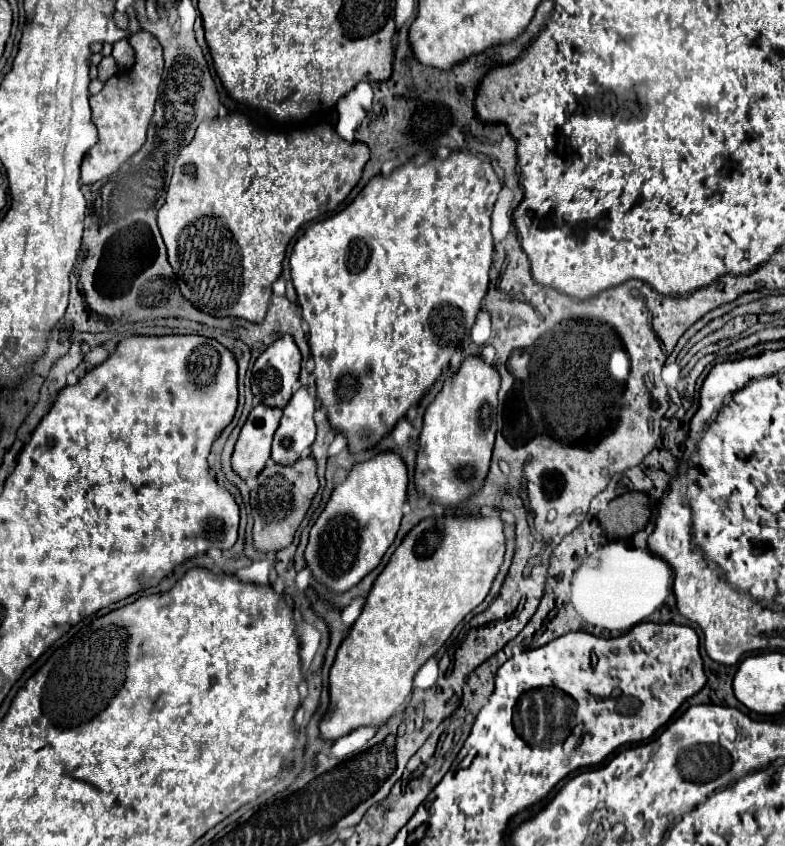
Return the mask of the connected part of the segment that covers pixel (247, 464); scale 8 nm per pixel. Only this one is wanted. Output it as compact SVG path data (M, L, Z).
M258 405L250 411L232 455L232 469L244 481L256 477L264 469L270 457L272 435L278 429L280 417L280 409L272 409L266 405Z

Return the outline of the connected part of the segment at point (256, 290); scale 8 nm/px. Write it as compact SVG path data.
M232 113L224 119L202 121L196 129L192 143L180 151L180 155L174 163L174 175L172 175L172 181L168 185L168 191L166 191L166 203L158 211L158 227L160 227L162 239L164 239L166 249L168 249L168 263L172 265L172 269L176 273L176 283L178 283L182 295L190 303L194 303L194 307L198 307L200 311L206 311L208 315L240 317L240 319L246 319L252 323L262 323L264 315L268 311L268 305L270 305L272 283L282 273L282 261L284 261L286 247L288 247L290 239L296 235L296 231L302 225L310 223L312 219L316 219L328 211L334 211L350 195L350 191L356 187L356 183L362 177L368 155L370 155L370 151L368 151L366 143L346 143L344 139L340 139L340 135L330 125L318 125L318 127L286 125L286 127L278 129L278 133L270 131L270 135L256 135L254 125L242 113Z

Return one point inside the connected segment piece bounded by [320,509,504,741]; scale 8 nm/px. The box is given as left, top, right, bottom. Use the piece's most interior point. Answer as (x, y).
(444, 567)

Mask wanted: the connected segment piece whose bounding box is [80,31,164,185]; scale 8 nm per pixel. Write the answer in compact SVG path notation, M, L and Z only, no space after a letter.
M138 31L130 35L130 45L136 55L136 63L132 69L122 71L114 77L110 77L102 91L90 97L92 107L92 121L98 127L98 143L92 145L80 167L80 179L82 183L90 185L96 183L120 169L124 161L128 161L146 141L146 129L154 113L154 103L158 99L158 87L160 87L160 75L164 67L162 59L162 47L154 35L148 31Z

